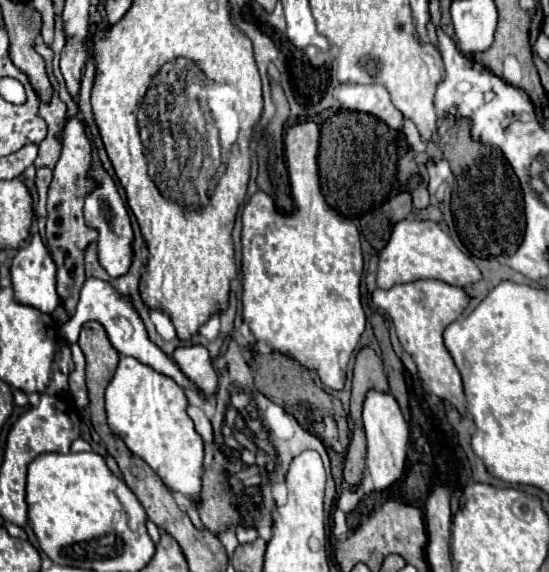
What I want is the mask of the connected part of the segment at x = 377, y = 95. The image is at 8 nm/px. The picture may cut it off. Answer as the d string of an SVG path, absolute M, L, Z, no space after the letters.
M341 83L333 89L333 97L341 103L341 109L363 111L379 117L391 129L401 129L401 111L393 105L389 91L383 85L349 85Z

